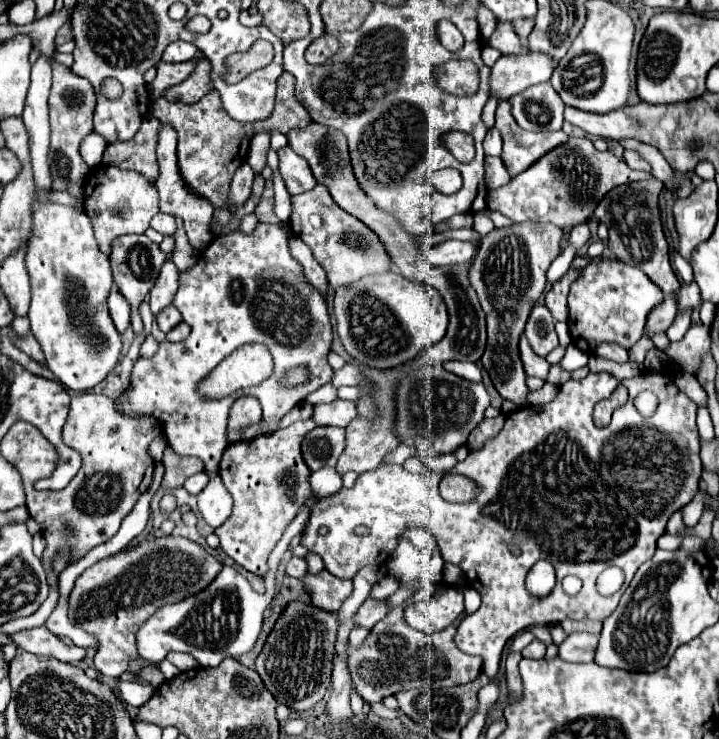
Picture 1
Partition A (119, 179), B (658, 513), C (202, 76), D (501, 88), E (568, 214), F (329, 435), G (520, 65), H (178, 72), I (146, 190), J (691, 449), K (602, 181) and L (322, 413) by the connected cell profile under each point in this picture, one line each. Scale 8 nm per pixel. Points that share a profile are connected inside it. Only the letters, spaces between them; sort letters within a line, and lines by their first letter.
A I
B J
C
D G
E K
F
H
L

